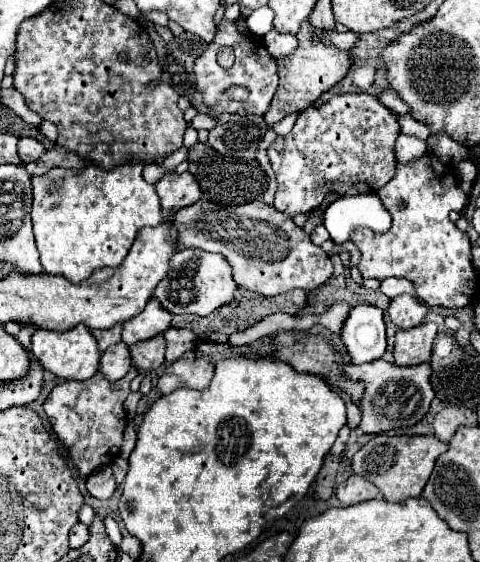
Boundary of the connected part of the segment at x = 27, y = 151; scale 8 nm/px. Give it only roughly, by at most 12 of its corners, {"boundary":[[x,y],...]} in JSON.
{"boundary":[[31,137],[19,139],[23,163],[37,161],[45,145]]}

